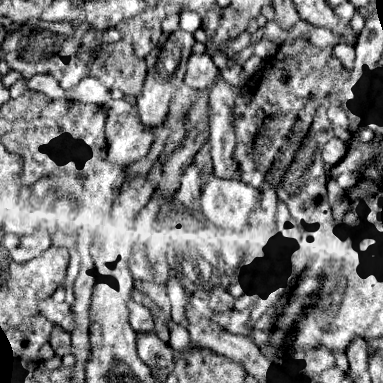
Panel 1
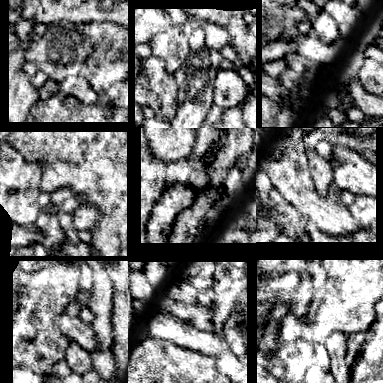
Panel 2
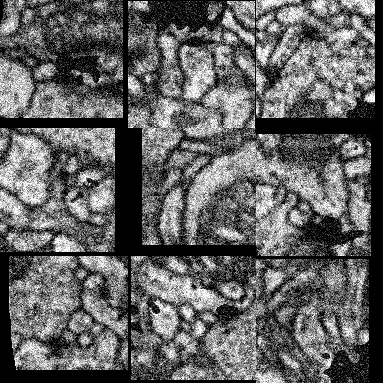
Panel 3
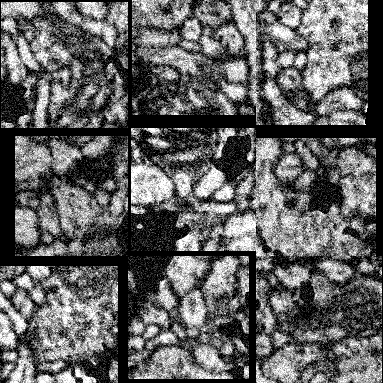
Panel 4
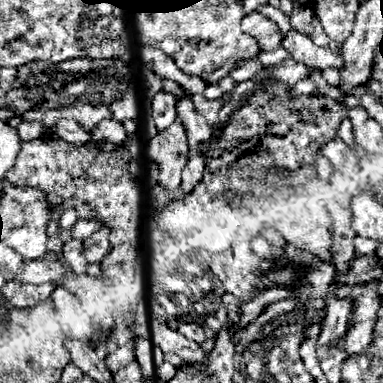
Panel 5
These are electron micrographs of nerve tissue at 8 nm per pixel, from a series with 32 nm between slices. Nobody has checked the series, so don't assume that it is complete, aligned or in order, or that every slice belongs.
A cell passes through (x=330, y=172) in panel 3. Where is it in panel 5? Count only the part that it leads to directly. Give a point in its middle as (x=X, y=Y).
(x=264, y=149)

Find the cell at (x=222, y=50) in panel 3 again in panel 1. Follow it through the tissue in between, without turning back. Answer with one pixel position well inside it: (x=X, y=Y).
(x=202, y=73)

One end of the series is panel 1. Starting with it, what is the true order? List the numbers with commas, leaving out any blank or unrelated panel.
1, 2, 4, 5, 3

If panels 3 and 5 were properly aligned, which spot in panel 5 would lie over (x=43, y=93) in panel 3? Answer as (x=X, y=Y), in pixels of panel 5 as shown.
(x=29, y=152)

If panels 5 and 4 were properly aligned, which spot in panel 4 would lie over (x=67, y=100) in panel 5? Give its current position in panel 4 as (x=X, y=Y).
(x=336, y=300)

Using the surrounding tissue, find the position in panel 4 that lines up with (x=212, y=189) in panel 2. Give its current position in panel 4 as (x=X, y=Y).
(x=208, y=189)

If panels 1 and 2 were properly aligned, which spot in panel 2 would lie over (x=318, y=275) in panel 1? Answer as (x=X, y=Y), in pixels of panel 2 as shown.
(x=295, y=270)

